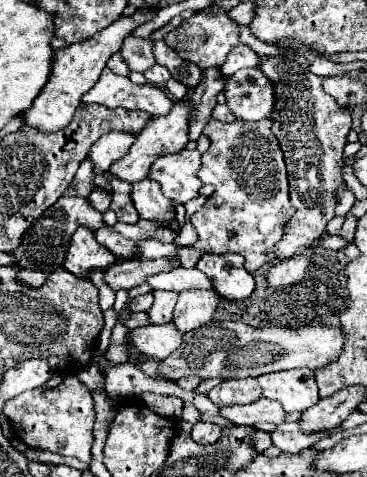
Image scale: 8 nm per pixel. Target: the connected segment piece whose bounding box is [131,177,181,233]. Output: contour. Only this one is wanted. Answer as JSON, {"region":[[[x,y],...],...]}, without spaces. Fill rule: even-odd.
{"region":[[[143,179],[139,183],[133,183],[133,191],[131,191],[131,199],[135,209],[139,211],[141,219],[149,219],[149,221],[171,221],[171,227],[179,233],[181,227],[175,221],[175,207],[171,203],[171,199],[167,199],[163,195],[163,191],[159,191],[159,183],[155,183],[153,179]]]}

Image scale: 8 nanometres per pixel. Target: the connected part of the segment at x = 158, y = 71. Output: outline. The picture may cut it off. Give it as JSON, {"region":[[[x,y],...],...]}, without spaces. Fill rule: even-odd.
{"region":[[[153,65],[151,69],[147,69],[145,71],[145,79],[147,79],[147,83],[151,83],[151,85],[165,85],[165,81],[169,79],[171,75],[169,75],[169,71],[167,71],[167,67],[161,67],[161,65]]]}

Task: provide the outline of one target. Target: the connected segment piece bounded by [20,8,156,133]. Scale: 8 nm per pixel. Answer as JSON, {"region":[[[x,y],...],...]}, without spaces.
{"region":[[[143,8],[137,10],[132,16],[121,17],[119,21],[111,23],[111,27],[105,27],[103,31],[99,31],[97,35],[93,35],[91,39],[85,39],[83,43],[73,43],[69,47],[57,49],[55,51],[55,59],[53,59],[53,69],[49,75],[49,81],[45,83],[45,87],[41,89],[41,93],[35,97],[35,103],[20,113],[23,118],[23,124],[29,127],[35,127],[39,131],[61,131],[63,127],[67,127],[67,123],[71,123],[75,109],[81,103],[81,97],[95,85],[95,81],[99,79],[107,59],[119,51],[123,39],[137,29],[139,25],[143,25],[151,20],[156,14],[154,8]]]}

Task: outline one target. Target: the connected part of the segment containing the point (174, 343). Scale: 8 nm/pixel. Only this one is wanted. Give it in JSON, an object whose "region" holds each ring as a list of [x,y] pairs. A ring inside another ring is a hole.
{"region":[[[169,321],[163,325],[147,325],[133,329],[127,335],[127,341],[131,341],[147,357],[167,359],[167,355],[177,351],[179,345],[183,343],[183,333],[175,331],[175,327],[171,327]]]}

